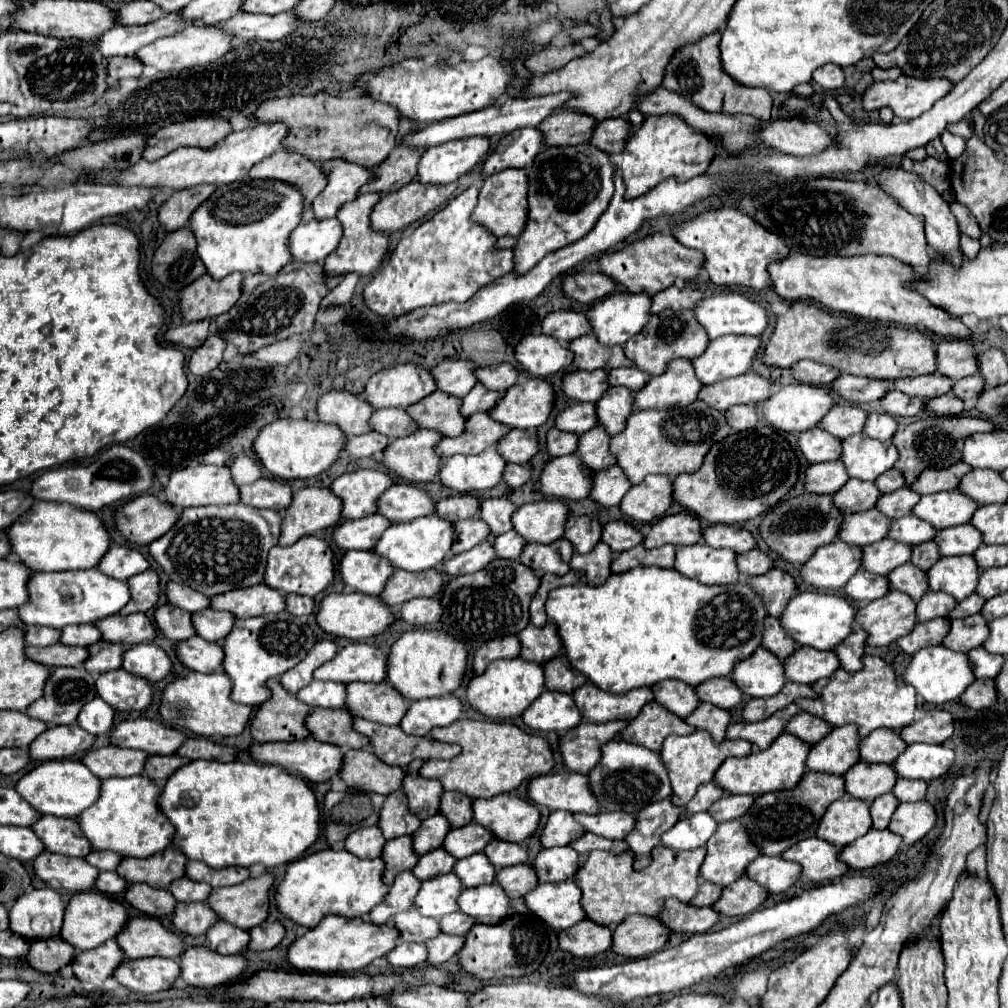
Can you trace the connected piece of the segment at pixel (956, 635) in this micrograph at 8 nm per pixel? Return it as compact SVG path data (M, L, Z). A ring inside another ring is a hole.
M974 614L968 618L952 620L952 628L942 644L956 652L968 652L976 646L982 646L986 638L988 638L988 620L982 614Z

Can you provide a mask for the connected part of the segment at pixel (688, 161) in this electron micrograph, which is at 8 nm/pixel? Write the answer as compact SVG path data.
M664 114L660 118L646 116L642 126L628 138L628 146L622 154L622 178L626 186L626 198L638 198L642 194L648 194L656 184L662 180L674 176L680 180L694 178L696 174L704 174L712 154L716 150L716 142L708 136L700 134L698 130L692 130L692 126L686 126L682 118L676 118L674 114Z

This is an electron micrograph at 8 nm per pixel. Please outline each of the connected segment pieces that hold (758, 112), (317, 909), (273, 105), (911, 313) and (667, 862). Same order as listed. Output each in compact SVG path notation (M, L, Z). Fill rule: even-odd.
M720 32L708 34L704 36L700 42L692 44L692 46L684 46L680 48L670 64L666 66L666 76L662 86L680 94L682 98L688 98L692 104L700 106L700 110L710 112L710 114L728 114L728 116L736 116L736 114L744 114L744 116L752 116L758 122L768 122L770 120L770 108L772 108L772 98L766 90L756 90L756 88L746 88L746 86L738 86L732 78L728 78L728 74L722 72L720 66Z
M320 850L292 862L284 880L278 884L276 902L282 914L290 920L314 928L324 916L338 914L344 918L366 916L388 894L388 886L382 880L384 860L364 860L348 850Z
M290 96L290 98L270 98L258 104L252 120L256 124L282 122L288 126L288 134L282 142L286 150L306 156L312 162L326 162L336 158L346 158L362 166L374 168L384 162L392 148L396 146L400 114L382 102L372 102L370 98L348 98L348 96Z
M790 252L788 258L772 262L768 266L772 288L786 300L814 300L830 310L848 312L870 320L898 322L902 326L916 326L918 330L932 330L948 338L968 338L970 330L960 318L946 314L938 306L932 306L916 292L908 292L902 284L916 280L918 274L896 258L864 254L852 258L812 258L808 254Z
M656 846L652 852L652 864L644 870L634 870L634 854L596 850L588 856L588 862L580 866L574 880L582 890L582 906L586 916L602 926L618 926L630 914L658 916L664 902L676 896L682 902L690 902L698 894L700 862L704 862L704 846L696 850L668 850L666 846Z

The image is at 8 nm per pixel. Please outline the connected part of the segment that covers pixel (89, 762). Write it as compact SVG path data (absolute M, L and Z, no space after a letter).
M104 746L100 750L90 750L82 758L82 762L98 776L98 778L112 778L112 776L134 776L144 772L144 762L148 754L142 750L128 750L118 746Z

